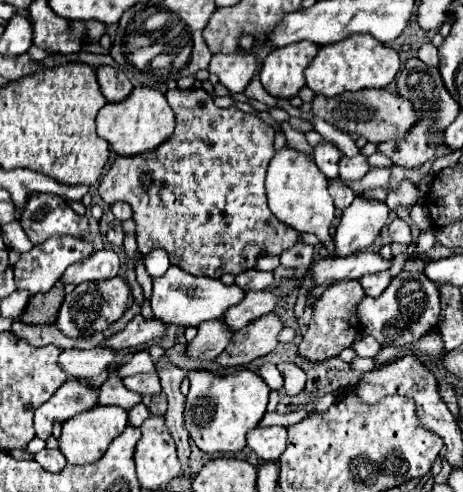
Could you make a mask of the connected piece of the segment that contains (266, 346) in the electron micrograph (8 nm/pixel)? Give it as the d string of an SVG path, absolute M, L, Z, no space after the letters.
M276 312L262 316L254 324L248 324L242 330L238 330L232 336L230 344L224 348L224 352L216 358L216 362L224 368L232 368L232 366L248 364L254 358L266 356L276 348L280 330L282 330L282 322Z

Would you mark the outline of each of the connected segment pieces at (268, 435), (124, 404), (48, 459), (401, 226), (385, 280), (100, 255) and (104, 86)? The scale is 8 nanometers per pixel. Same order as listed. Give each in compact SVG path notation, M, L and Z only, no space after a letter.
M268 426L268 428L254 428L248 432L248 446L256 452L256 456L264 462L278 460L286 450L286 428L282 426Z
M114 374L100 386L100 404L104 406L120 406L124 410L132 410L140 402L144 402L144 398L140 394L130 392L122 384L122 378Z
M44 448L42 452L38 452L38 454L34 456L34 460L36 460L46 472L52 472L52 474L60 472L60 470L66 466L66 458L64 458L64 454L62 454L60 450L48 450L48 448Z
M396 218L396 220L390 224L390 238L392 238L392 242L410 244L410 240L412 240L412 230L410 230L410 226L408 226L404 220Z
M376 272L376 274L364 276L364 278L360 280L360 284L362 284L362 288L364 288L364 292L366 292L368 296L378 298L378 296L386 290L386 286L390 284L390 280L392 280L390 272Z
M96 250L88 260L72 264L68 272L60 278L64 284L82 284L88 280L108 280L114 278L120 270L120 260L114 250Z
M100 66L96 70L96 78L100 84L100 90L108 102L120 102L130 96L132 84L126 78L126 74L112 66Z

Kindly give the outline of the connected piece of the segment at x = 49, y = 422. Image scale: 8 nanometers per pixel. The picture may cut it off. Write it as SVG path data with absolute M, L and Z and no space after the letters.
M70 378L62 384L34 414L36 436L48 440L54 422L64 424L72 416L98 406L98 388L92 388L84 378Z

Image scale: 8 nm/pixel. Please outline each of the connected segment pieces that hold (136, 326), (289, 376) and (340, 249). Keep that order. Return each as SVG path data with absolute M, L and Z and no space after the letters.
M140 314L134 316L124 330L116 332L114 336L102 340L98 348L112 348L112 350L128 350L146 342L158 340L166 330L166 324L160 320L144 320Z
M280 362L280 364L278 364L278 370L280 370L282 376L284 376L284 392L286 392L286 394L294 396L294 394L298 394L298 392L304 388L304 384L306 384L306 374L304 374L298 366L294 366L294 364L290 364L290 362Z
M354 198L336 226L334 256L344 258L372 246L388 220L388 212L384 202Z

